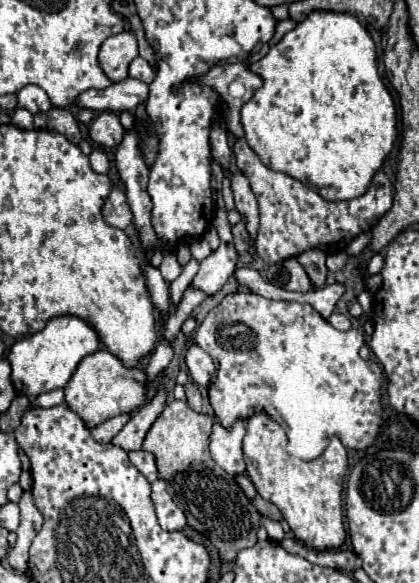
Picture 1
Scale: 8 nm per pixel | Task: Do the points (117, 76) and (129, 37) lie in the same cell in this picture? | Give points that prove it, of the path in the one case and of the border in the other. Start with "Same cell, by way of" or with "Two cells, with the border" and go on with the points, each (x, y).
Same cell, by way of (119, 74)

